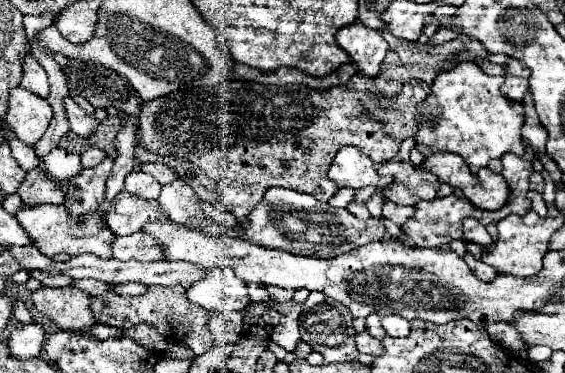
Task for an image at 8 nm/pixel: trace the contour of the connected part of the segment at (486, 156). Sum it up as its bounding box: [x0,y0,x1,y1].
[411,62,523,174]

